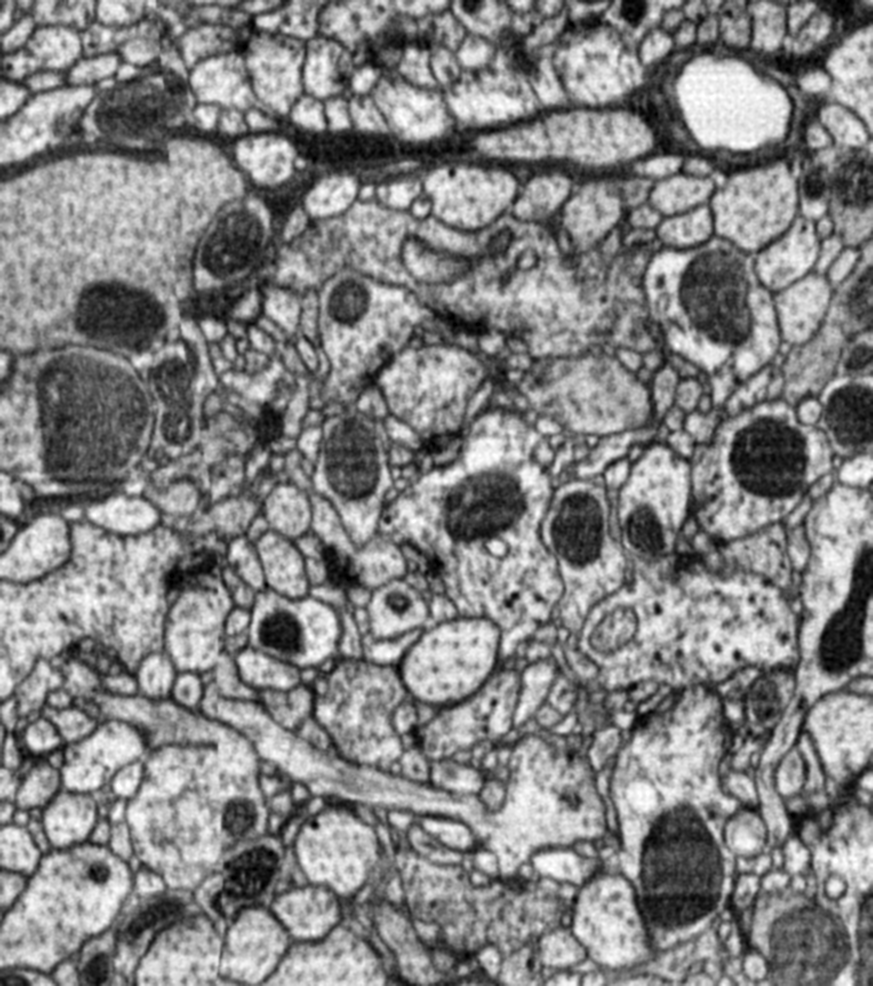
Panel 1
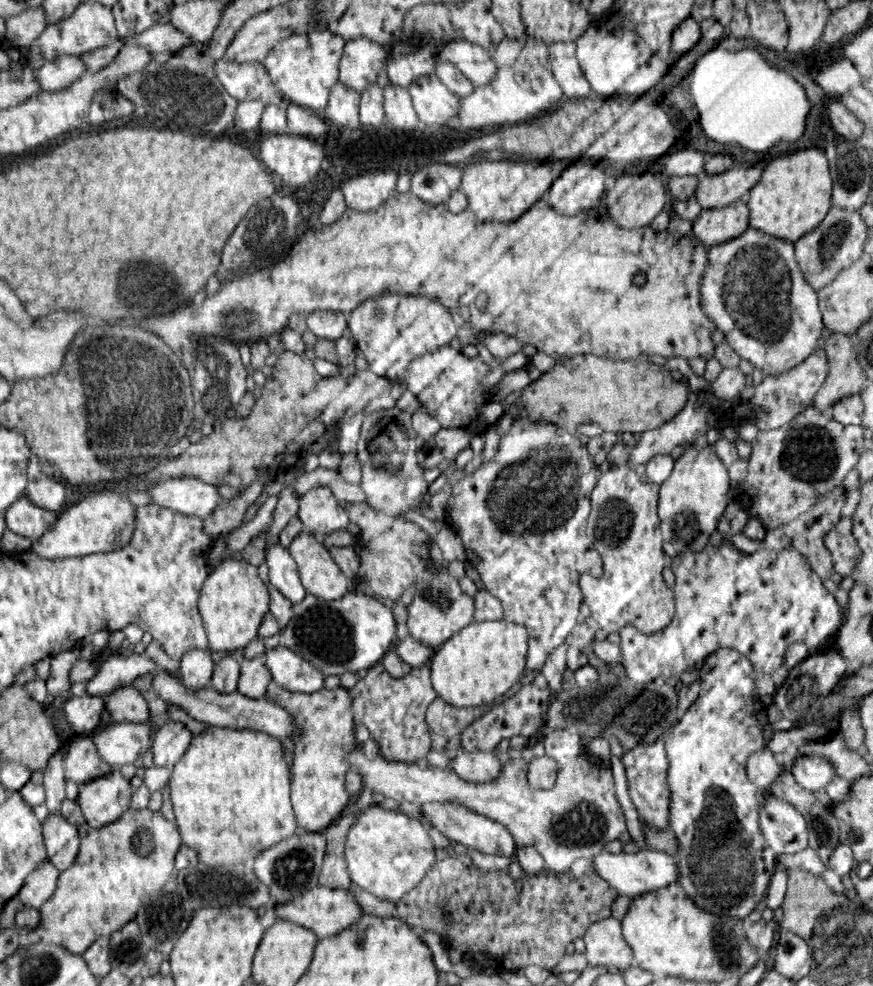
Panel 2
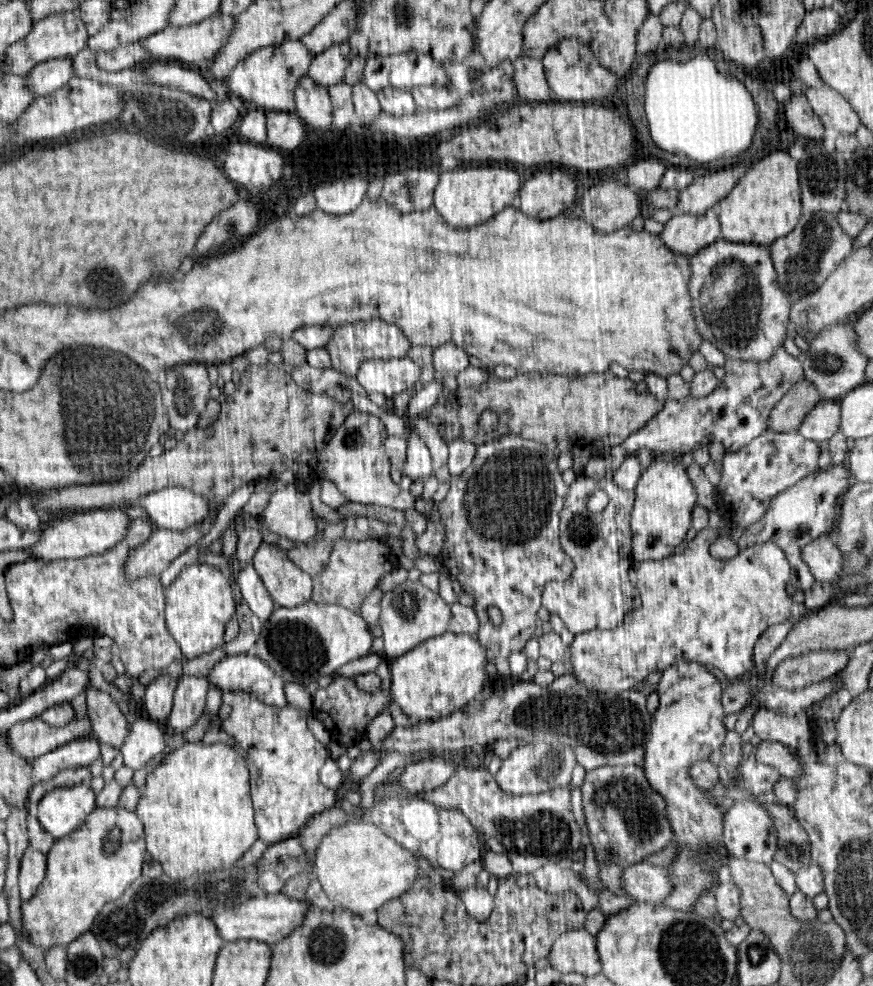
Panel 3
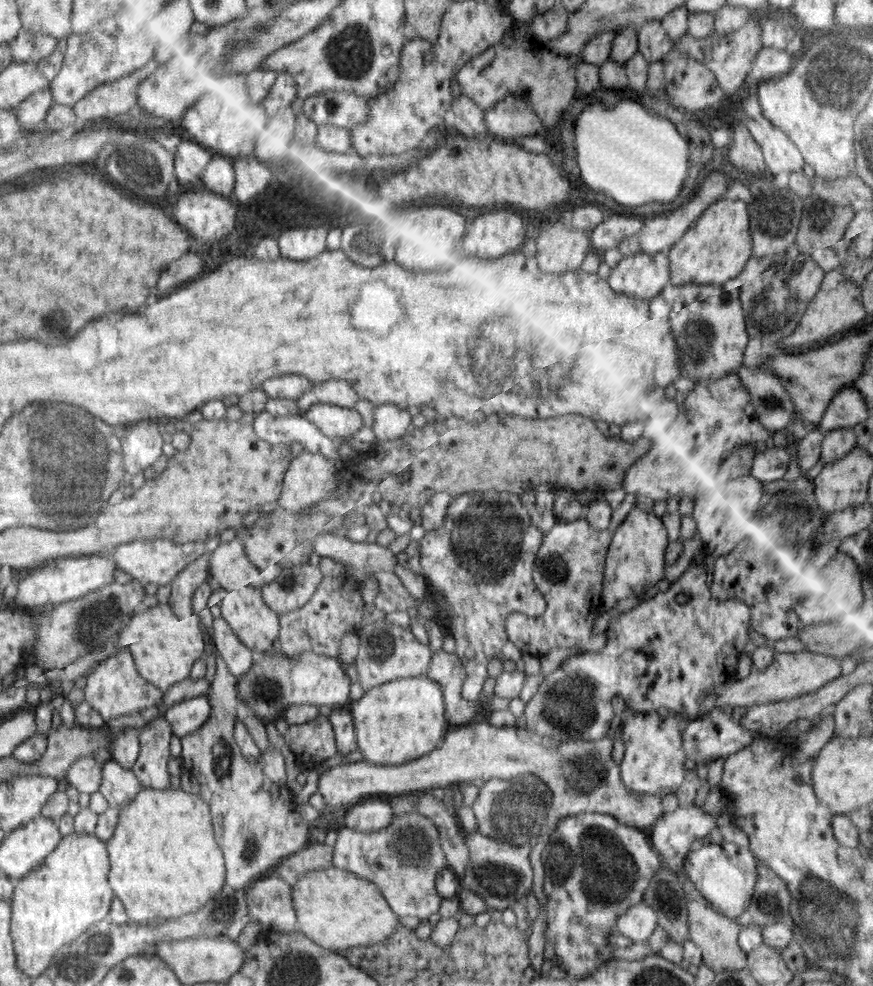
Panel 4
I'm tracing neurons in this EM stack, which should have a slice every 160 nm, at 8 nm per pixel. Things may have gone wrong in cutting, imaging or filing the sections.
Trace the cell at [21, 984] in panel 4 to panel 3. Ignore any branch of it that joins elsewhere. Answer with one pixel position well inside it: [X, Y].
[33, 866]

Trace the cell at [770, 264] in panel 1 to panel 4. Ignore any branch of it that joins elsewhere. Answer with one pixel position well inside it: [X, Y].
[773, 296]

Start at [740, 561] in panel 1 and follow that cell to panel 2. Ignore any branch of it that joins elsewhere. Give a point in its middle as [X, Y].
[806, 534]

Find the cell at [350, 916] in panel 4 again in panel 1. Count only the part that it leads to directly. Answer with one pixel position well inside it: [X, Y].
[335, 850]

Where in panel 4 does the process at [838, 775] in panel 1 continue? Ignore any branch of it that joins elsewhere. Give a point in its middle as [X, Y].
[849, 774]

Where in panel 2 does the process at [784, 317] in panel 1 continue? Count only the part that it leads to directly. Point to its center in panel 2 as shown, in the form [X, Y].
[848, 303]

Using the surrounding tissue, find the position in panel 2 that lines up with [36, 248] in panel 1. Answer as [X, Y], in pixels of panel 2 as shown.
[68, 227]

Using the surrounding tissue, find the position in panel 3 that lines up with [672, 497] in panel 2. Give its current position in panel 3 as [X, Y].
[637, 510]

